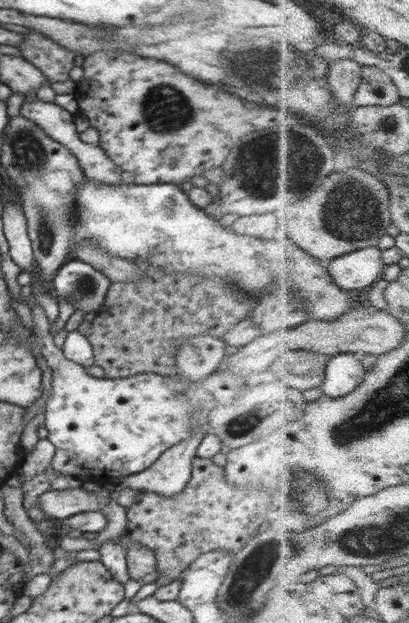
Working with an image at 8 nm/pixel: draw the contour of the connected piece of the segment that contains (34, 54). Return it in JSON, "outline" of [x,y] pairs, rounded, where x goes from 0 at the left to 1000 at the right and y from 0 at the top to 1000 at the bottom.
{"outline":[[[98,53],[56,56],[61,63],[44,74],[44,79],[54,82],[59,95],[76,100],[90,111],[98,111],[120,125],[122,132],[156,132],[183,103],[183,83],[169,82],[164,77],[147,74],[137,66],[127,64],[127,61],[110,59]]]}

